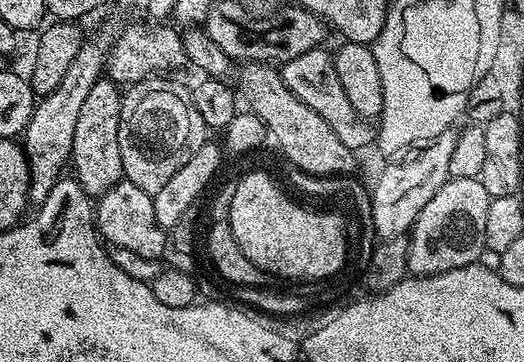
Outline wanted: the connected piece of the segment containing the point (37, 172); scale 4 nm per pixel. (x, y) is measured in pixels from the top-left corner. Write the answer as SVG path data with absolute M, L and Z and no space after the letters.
M96 37L93 41L80 41L78 55L66 67L66 75L62 75L62 83L50 91L50 95L39 98L36 110L30 115L30 123L22 134L22 148L28 158L28 199L38 207L50 195L56 182L61 180L60 173L69 164L74 143L74 127L78 123L78 115L82 111L82 103L86 95L90 95L90 87L102 80L108 64L110 41L104 37Z

